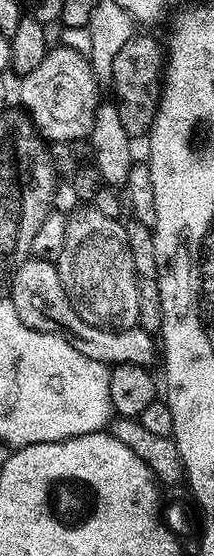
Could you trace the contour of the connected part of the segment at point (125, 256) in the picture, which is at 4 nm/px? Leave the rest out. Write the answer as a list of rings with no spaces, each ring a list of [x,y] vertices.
[[[92,207],[70,212],[68,219],[67,239],[55,264],[75,311],[88,325],[100,329],[134,328],[139,319],[139,287],[124,224]]]

